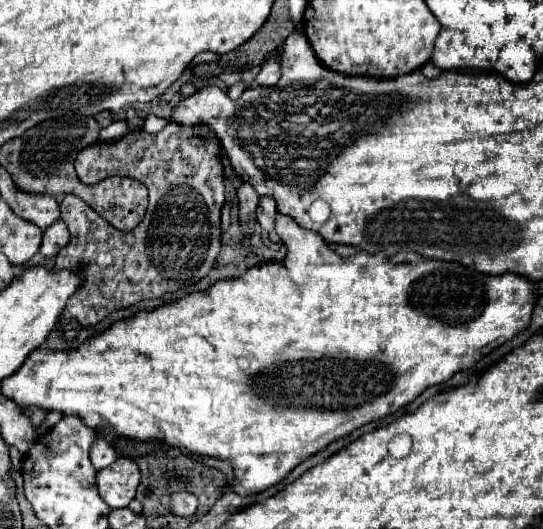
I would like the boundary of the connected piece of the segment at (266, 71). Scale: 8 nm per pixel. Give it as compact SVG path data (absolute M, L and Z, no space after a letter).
M281 48L267 58L267 62L261 66L261 72L257 76L257 84L275 86L281 78Z

